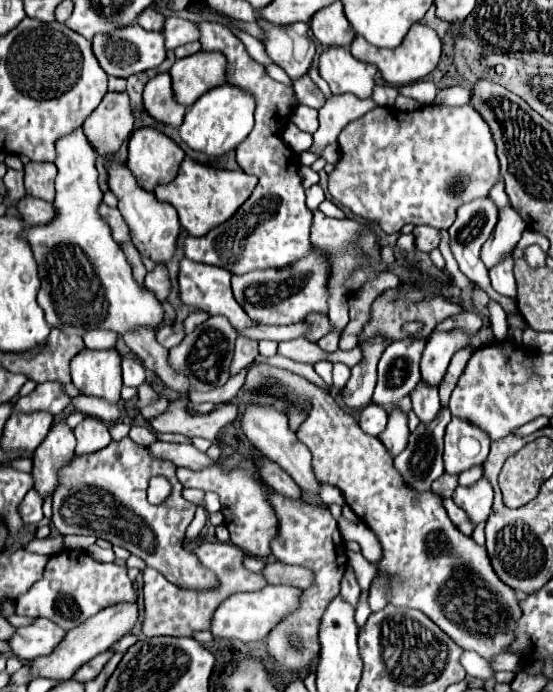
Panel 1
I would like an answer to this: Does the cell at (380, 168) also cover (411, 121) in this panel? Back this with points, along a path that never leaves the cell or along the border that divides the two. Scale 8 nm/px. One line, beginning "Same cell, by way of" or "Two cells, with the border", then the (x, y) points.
Same cell, by way of (382, 163)

